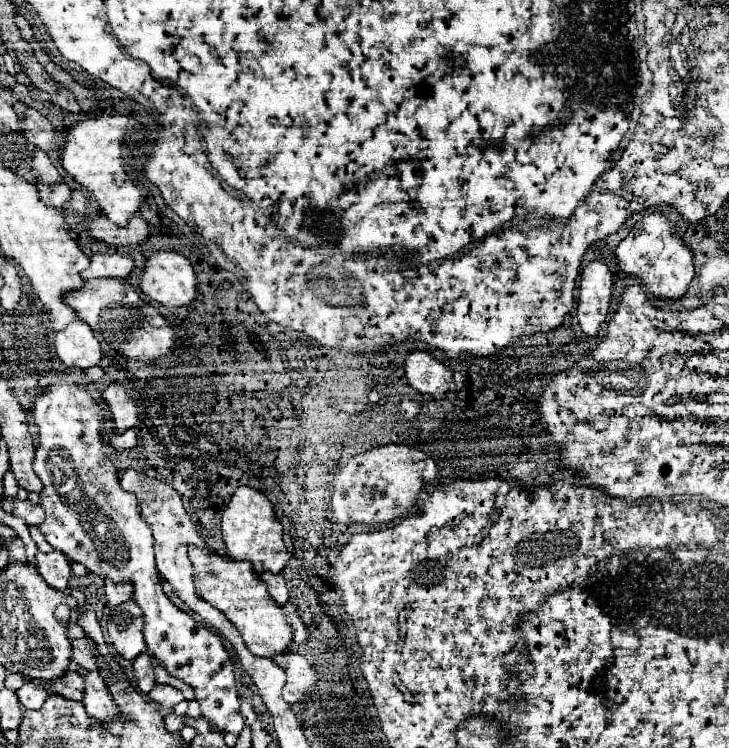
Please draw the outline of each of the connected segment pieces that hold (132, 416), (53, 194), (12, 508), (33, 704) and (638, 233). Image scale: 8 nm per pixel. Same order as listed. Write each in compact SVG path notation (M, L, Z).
M113 383L101 393L103 401L109 405L111 419L113 419L113 429L115 433L125 433L127 429L137 425L137 411L135 411L135 401L125 393L123 385Z
M37 181L37 191L41 201L45 201L45 205L51 205L55 209L63 209L63 205L71 199L71 189L65 183L57 183L57 185L45 185L43 181Z
M5 497L3 503L1 503L1 507L3 507L7 513L25 519L27 525L41 525L41 521L45 519L43 509L41 509L39 505L35 505L35 503L31 503L29 499L21 501L21 499L17 499L17 497Z
M25 681L25 685L17 691L17 697L25 709L41 709L41 705L47 699L47 693L41 689L41 685L33 685L31 681Z
M661 213L645 215L631 229L631 233L619 243L615 253L617 253L619 269L629 277L639 279L649 289L649 293L657 299L665 299L665 301L681 299L687 293L687 287L695 275L691 251L679 239L669 219Z

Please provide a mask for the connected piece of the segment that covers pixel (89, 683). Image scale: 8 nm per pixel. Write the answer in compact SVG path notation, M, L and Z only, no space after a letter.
M77 669L77 673L85 679L83 689L83 705L91 717L97 721L109 719L117 715L117 707L113 705L113 697L109 697L109 689L105 689L105 681L101 681L101 675L97 671Z

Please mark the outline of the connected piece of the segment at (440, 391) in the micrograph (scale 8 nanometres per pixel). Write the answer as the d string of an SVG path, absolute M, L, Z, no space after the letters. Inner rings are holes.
M417 351L407 355L405 375L409 385L423 395L443 399L447 391L461 391L465 377L451 371L447 363L441 363L429 351Z

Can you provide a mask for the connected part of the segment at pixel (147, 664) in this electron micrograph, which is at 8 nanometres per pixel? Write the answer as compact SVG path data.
M141 653L133 661L133 671L135 671L135 679L137 679L137 689L141 693L149 693L155 687L155 669L151 665L151 657L147 653Z

